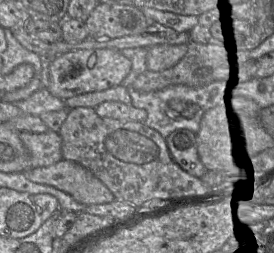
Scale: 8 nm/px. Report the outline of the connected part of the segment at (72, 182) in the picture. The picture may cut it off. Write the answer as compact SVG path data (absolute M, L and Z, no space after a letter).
M61 159L52 165L22 172L30 181L53 186L85 205L110 203L115 199L90 170L71 160Z

